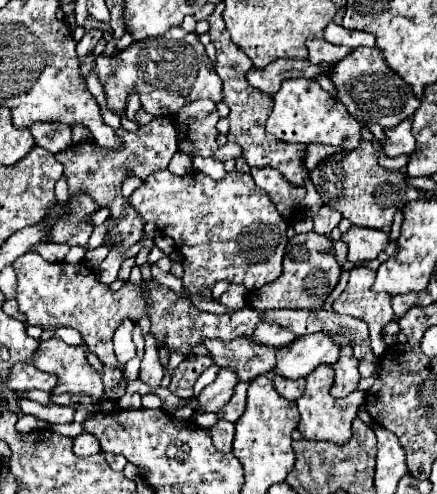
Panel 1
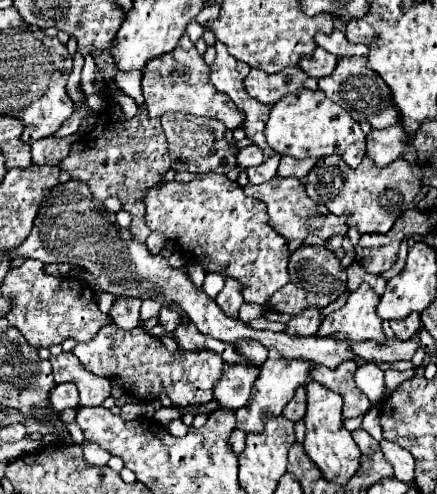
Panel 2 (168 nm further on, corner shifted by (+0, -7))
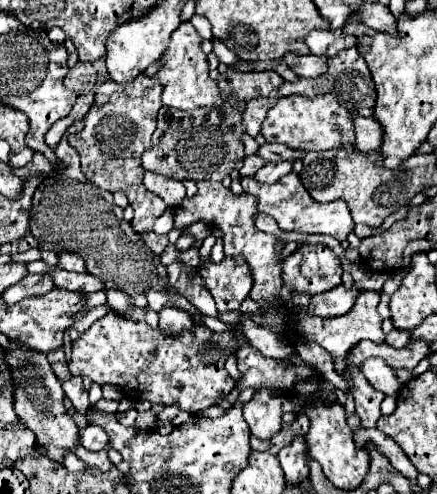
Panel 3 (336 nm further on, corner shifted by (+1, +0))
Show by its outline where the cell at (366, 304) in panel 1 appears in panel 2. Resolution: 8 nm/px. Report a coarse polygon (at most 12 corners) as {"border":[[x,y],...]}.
{"border":[[368,284],[324,318],[316,336],[384,344],[380,296]]}

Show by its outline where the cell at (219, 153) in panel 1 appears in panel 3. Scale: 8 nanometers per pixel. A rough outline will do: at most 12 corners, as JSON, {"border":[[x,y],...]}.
{"border":[[263,143],[257,155],[265,161],[303,159],[305,153],[281,143]]}

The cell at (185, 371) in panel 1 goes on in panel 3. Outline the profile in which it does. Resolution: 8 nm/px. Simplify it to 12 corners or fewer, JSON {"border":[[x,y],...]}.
{"border":[[109,311],[69,371],[197,413],[225,399],[231,333],[171,337]]}

